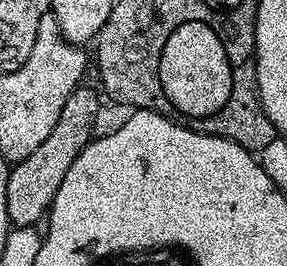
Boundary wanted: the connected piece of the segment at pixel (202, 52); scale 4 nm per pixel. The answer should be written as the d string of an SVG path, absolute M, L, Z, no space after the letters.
M191 21L180 27L178 31L167 41L164 48L163 56L159 69L159 82L163 86L163 91L167 98L173 103L174 113L182 117L193 116L203 118L215 114L228 100L231 94L234 66L230 64L227 54L224 53L223 47L215 38L215 32L203 21Z

